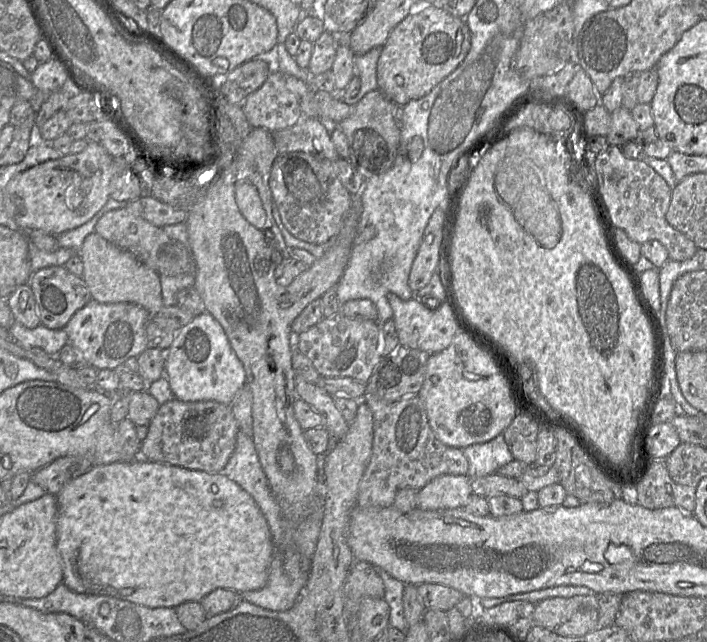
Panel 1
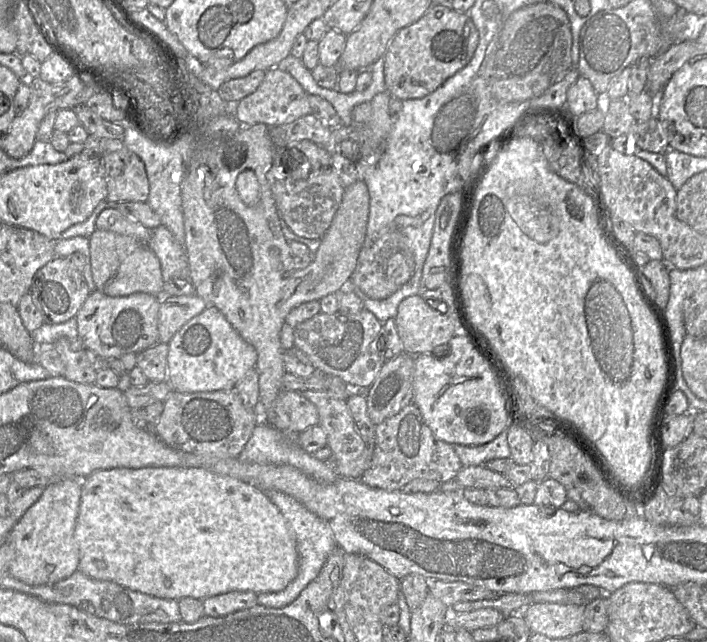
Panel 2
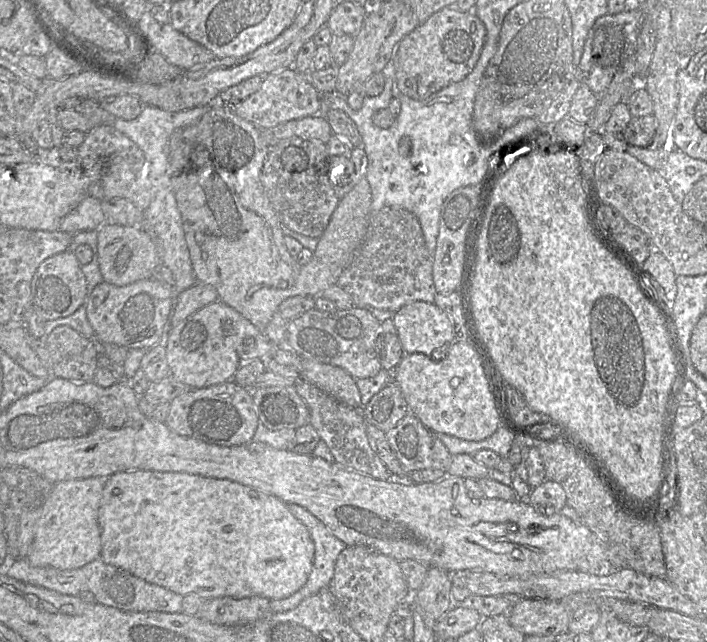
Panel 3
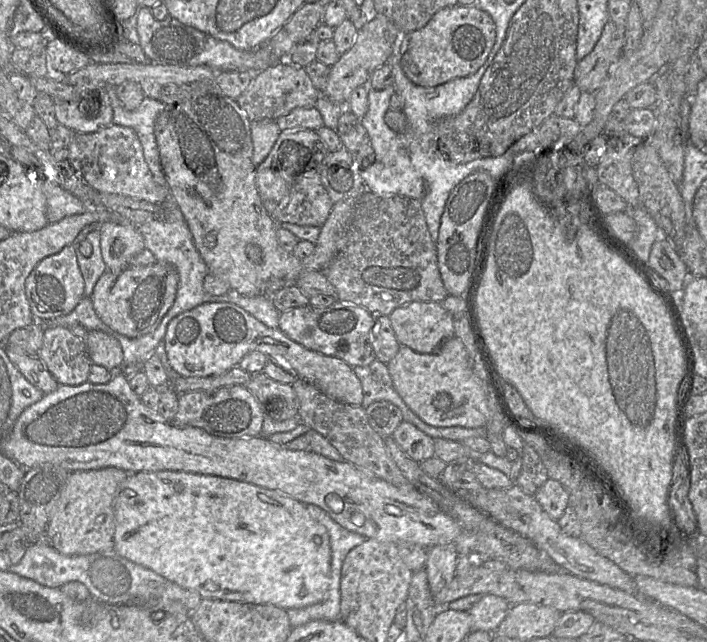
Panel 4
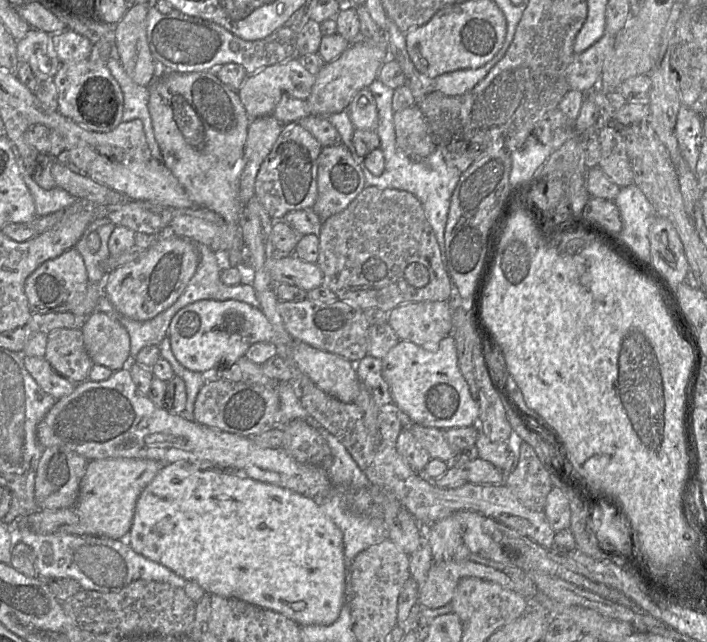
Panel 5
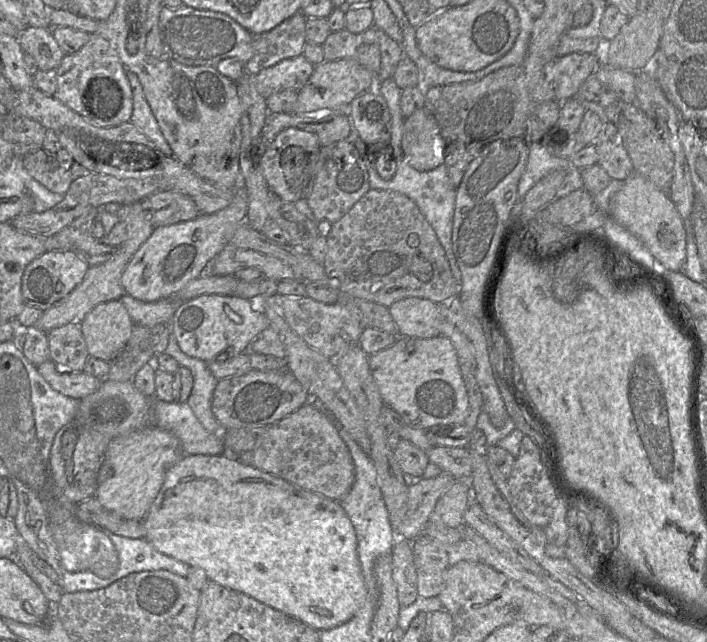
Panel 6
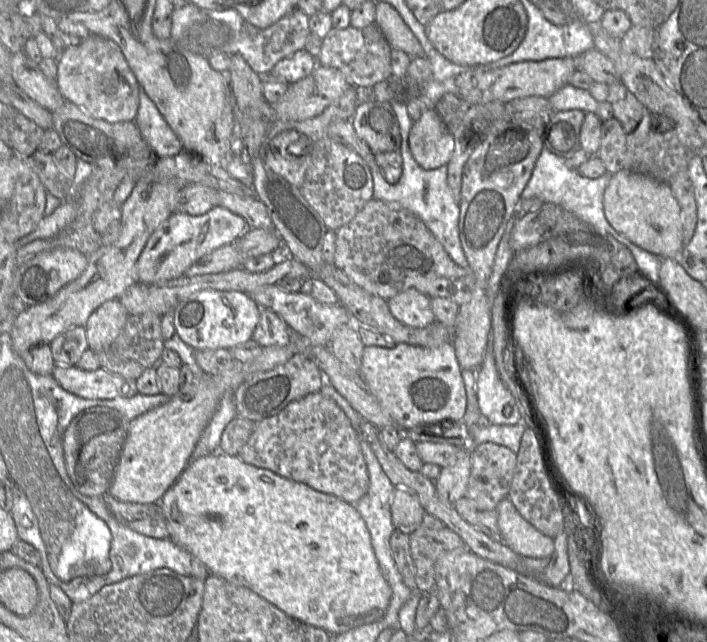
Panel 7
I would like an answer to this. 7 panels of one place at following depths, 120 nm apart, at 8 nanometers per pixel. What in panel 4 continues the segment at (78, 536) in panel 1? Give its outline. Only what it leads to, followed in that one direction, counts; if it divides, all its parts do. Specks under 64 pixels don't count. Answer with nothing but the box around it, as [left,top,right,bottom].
[113,471,331,610]

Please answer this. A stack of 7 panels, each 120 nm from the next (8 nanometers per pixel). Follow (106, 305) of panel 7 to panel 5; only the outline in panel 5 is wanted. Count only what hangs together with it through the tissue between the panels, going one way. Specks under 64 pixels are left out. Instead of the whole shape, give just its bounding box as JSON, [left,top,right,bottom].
[82,311,131,372]

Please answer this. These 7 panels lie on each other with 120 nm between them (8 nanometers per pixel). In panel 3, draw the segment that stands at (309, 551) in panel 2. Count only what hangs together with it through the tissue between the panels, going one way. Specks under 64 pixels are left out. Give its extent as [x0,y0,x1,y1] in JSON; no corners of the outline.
[269,504,348,613]

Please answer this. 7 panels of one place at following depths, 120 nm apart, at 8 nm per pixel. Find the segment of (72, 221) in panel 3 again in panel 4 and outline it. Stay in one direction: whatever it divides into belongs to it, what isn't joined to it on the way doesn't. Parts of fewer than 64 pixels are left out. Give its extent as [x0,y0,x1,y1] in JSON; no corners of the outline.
[41,178,89,223]

